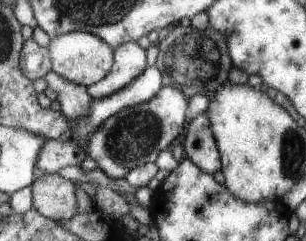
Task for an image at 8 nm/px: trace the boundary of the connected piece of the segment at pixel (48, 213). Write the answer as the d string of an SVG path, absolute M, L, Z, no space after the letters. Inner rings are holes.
M59 174L37 178L31 185L33 208L52 221L72 219L78 213L74 183Z

